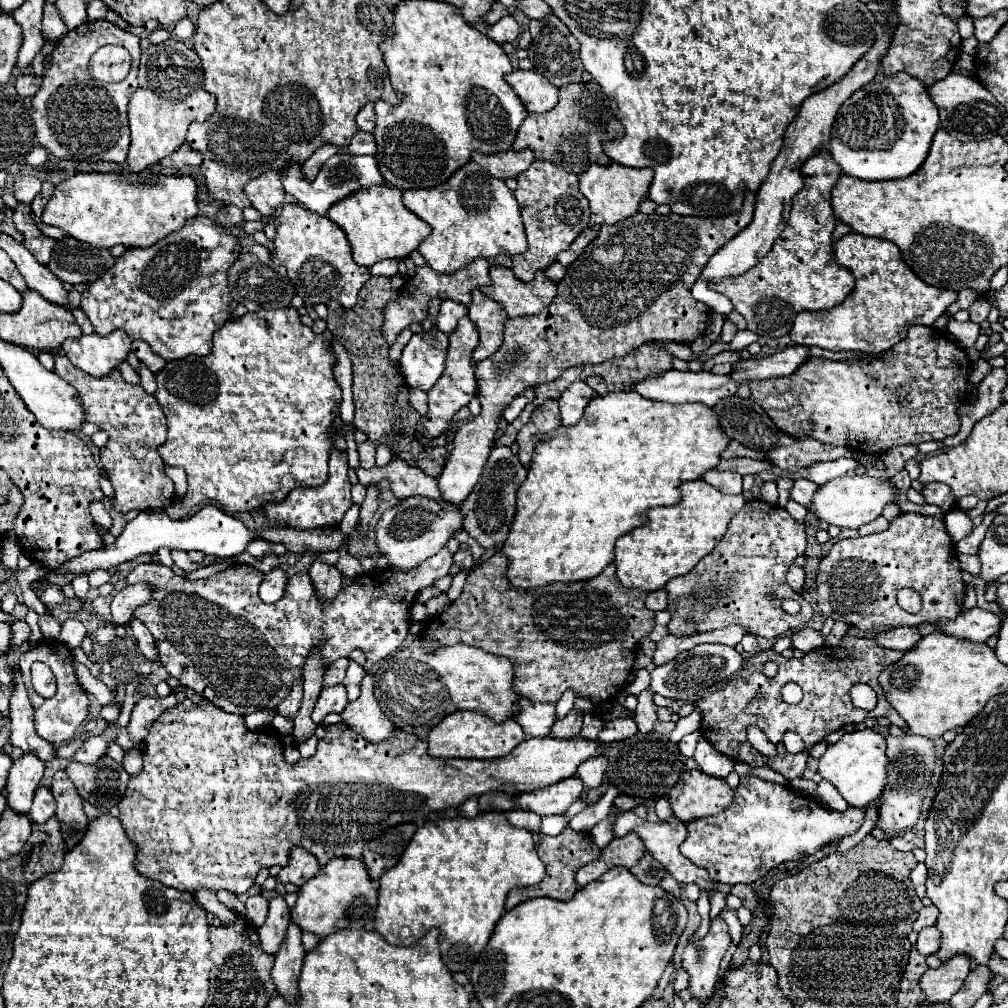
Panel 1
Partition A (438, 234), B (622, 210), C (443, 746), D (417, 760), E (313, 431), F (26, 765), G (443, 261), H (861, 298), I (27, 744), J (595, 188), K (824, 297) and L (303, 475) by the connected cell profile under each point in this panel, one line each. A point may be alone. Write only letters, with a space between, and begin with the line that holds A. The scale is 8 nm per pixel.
A G
B J
C
D
E L
F
H
I
K

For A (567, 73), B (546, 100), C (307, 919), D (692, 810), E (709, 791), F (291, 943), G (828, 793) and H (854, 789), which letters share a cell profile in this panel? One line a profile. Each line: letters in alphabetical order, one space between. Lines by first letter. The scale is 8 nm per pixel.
A
B
C
D E
F
G
H

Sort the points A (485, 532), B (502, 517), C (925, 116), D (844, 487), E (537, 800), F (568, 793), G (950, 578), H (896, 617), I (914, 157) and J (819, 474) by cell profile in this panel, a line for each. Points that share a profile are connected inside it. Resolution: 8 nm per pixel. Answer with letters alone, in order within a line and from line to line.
A B
C I
D
E F
G H
J

